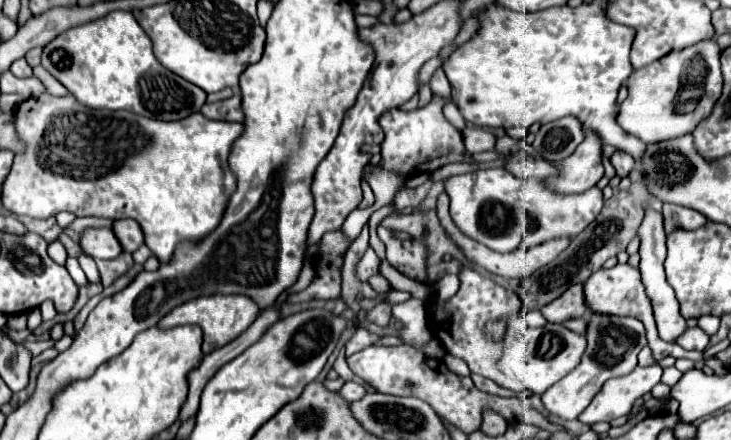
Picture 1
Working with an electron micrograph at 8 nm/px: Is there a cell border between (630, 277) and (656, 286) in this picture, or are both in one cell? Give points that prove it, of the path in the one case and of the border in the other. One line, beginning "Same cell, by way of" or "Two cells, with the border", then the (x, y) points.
Two cells, with the border (639, 267), (646, 295), (649, 296), (650, 303), (653, 305), (658, 335), (665, 342), (674, 343)

